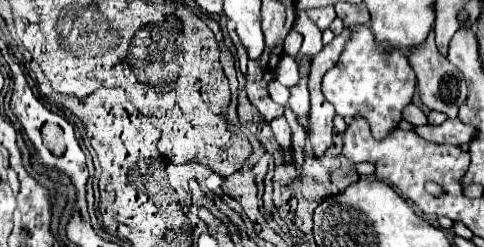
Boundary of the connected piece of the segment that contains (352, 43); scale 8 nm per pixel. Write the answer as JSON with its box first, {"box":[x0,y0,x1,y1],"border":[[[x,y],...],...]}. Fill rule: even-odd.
{"box":[323,25,415,139],"border":[[[353,25],[347,29],[351,37],[345,43],[337,65],[323,77],[323,95],[343,119],[367,119],[373,137],[379,139],[385,137],[389,129],[397,127],[403,107],[411,103],[415,91],[415,73],[403,51],[391,51],[385,55],[383,45],[375,45],[367,25]]]}

